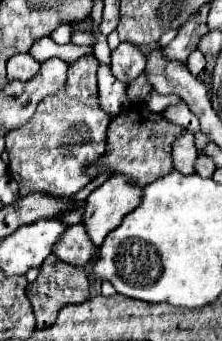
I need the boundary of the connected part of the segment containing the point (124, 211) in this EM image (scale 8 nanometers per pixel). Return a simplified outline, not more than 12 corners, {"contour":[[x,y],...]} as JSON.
{"contour":[[113,174],[89,194],[83,224],[95,246],[141,204],[143,186]]}

